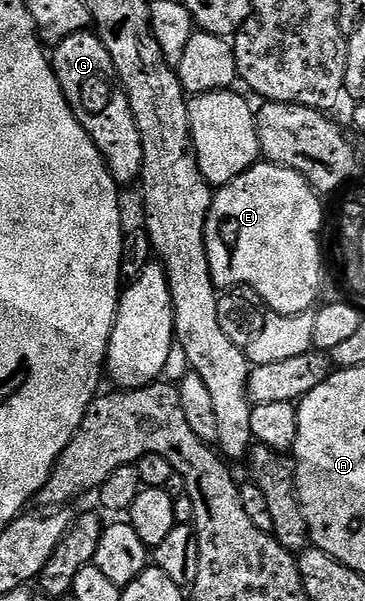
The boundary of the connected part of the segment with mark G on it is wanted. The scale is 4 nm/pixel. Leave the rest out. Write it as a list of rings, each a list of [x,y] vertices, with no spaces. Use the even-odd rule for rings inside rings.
[[[91,30],[69,34],[69,38],[54,45],[49,59],[63,97],[69,102],[77,122],[81,122],[81,126],[97,146],[111,177],[120,186],[131,184],[134,180],[136,183],[143,171],[141,134],[137,130],[129,98],[123,92],[123,85],[119,83],[119,76],[115,73],[113,58],[109,58],[109,50],[105,50],[99,35]]]

